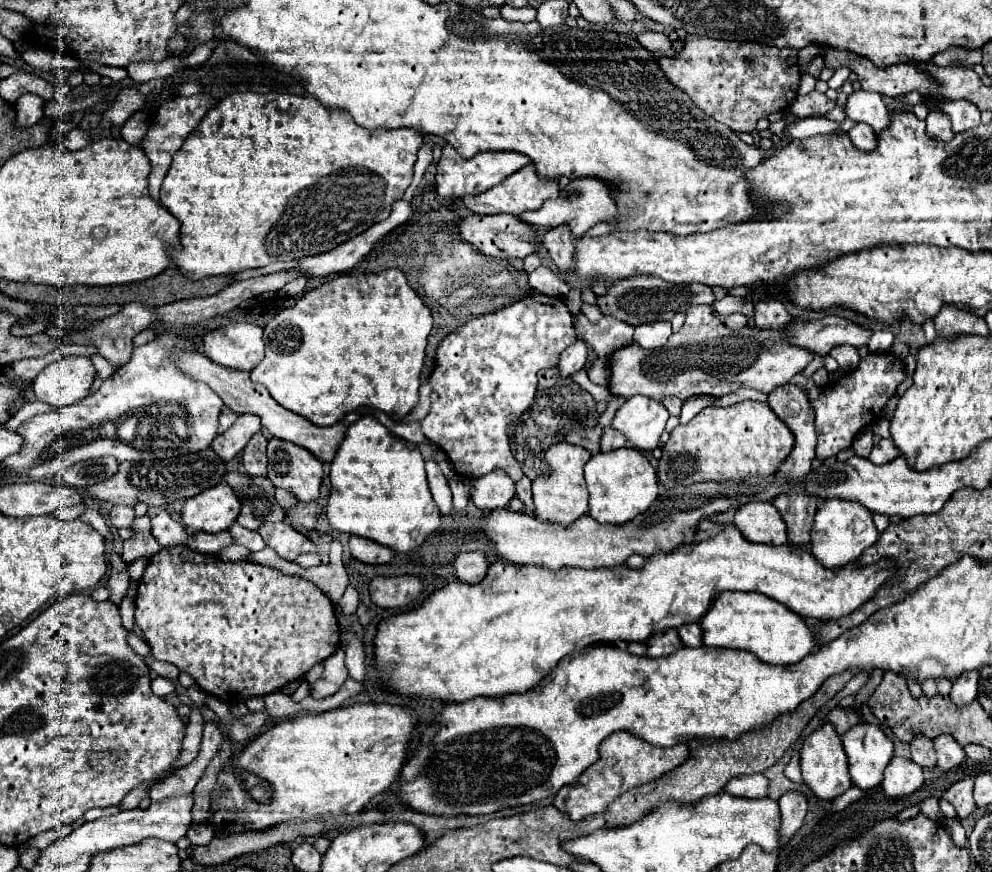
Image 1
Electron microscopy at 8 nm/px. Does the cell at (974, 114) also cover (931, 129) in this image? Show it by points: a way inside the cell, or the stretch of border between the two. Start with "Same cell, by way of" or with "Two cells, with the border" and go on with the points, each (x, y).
Two cells, with the border (938, 107), (944, 113), (947, 113), (948, 117), (950, 117), (952, 129), (954, 130), (955, 134)

